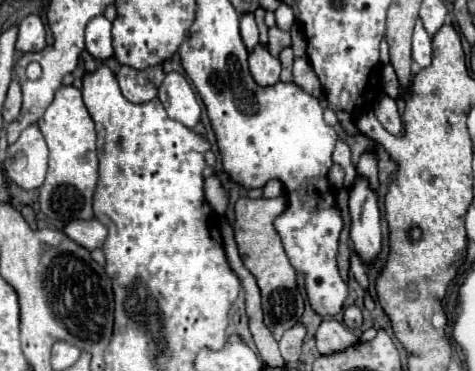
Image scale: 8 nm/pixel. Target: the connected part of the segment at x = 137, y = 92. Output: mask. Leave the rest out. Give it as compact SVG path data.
M121 66L117 72L117 82L123 96L133 104L143 104L157 98L157 90L165 78L163 66L151 66L145 70L135 70L131 66Z

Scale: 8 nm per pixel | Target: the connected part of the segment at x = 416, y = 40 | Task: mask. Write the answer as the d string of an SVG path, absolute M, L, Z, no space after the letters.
M417 20L415 24L415 34L413 34L413 60L425 68L431 64L431 56L433 56L433 48L431 48L431 36L425 32L421 20Z

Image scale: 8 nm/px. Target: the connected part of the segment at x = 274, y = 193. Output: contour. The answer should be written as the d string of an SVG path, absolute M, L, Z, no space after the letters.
M270 180L263 188L264 198L275 198L284 193L284 187L278 180Z

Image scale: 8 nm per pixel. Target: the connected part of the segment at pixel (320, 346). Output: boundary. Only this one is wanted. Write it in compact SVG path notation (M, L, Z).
M325 320L316 334L316 347L321 355L335 354L357 343L357 336L337 320Z

